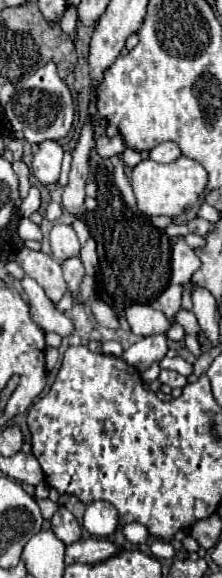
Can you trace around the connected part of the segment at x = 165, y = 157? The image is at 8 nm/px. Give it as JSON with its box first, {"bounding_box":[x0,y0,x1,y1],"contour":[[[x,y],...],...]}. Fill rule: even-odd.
{"bounding_box":[150,141,180,163],"contour":[[[166,141],[166,143],[160,143],[156,145],[152,151],[150,151],[150,159],[154,159],[156,163],[172,163],[180,157],[180,147],[172,141]]]}

